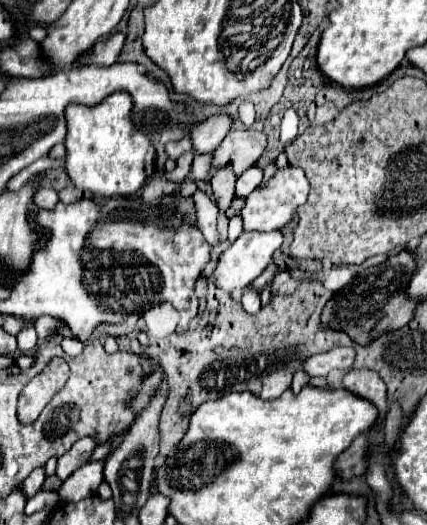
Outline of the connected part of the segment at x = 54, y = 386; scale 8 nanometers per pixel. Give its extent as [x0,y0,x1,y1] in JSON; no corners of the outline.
[17,357,69,425]

